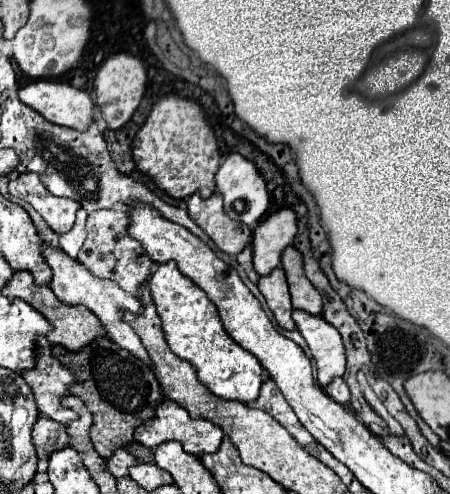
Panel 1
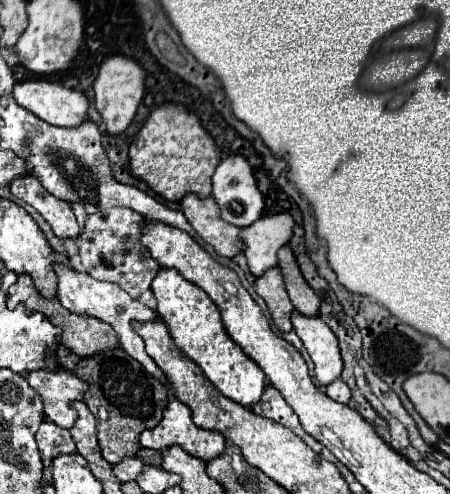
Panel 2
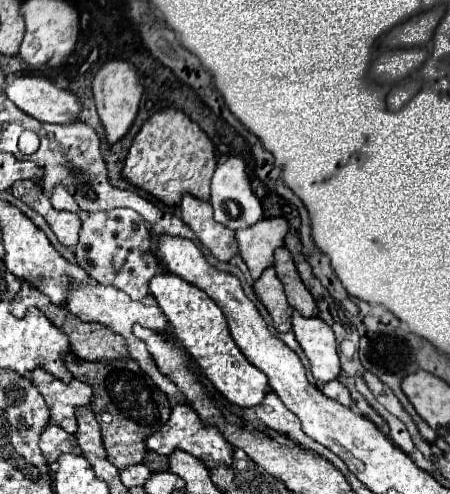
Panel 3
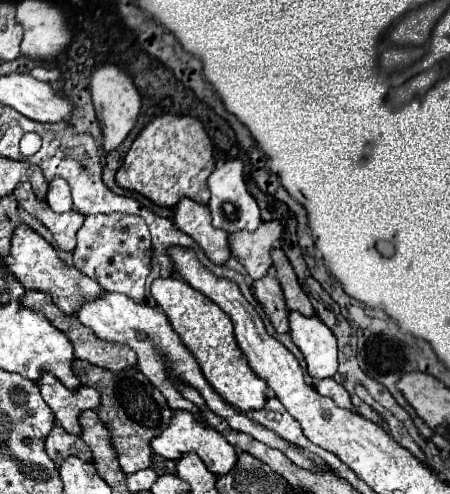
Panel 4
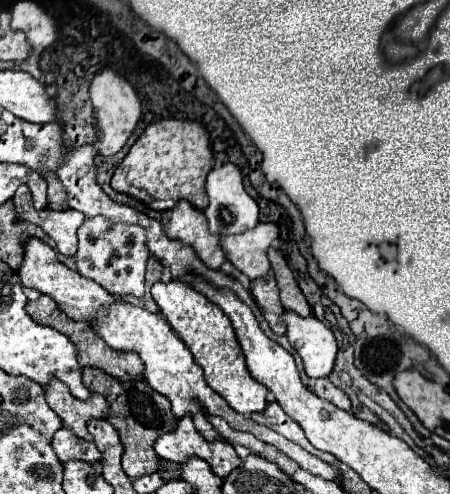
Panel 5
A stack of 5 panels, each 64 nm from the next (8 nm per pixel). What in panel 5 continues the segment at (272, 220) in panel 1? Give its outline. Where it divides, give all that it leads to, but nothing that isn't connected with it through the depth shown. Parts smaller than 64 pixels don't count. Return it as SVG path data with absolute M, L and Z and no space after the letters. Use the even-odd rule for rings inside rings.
M266 222L242 234L222 236L222 250L226 258L250 280L264 278L270 272L270 260L266 256L266 250L278 236L278 226L274 222Z

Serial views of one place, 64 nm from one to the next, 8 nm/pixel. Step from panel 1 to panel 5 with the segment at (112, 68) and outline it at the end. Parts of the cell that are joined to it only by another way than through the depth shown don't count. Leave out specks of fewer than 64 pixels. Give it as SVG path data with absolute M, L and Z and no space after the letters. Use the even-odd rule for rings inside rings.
M104 68L102 72L98 72L90 84L90 98L92 98L92 106L96 112L96 132L98 132L98 154L102 156L112 156L116 154L128 140L128 136L132 134L132 130L136 128L142 108L140 108L140 98L134 92L134 88L130 86L130 82L120 76L118 72L114 72L112 68Z

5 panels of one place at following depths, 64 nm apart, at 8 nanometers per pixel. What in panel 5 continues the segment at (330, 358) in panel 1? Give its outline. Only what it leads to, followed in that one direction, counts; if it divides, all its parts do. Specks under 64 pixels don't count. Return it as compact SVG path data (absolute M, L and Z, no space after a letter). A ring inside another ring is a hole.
M284 312L284 322L286 322L286 336L290 340L290 344L296 348L296 352L300 354L302 362L304 362L304 370L310 378L324 378L330 376L330 372L334 370L334 362L336 362L336 338L332 336L332 330L326 328L320 320L316 320L316 316L296 316L296 312Z

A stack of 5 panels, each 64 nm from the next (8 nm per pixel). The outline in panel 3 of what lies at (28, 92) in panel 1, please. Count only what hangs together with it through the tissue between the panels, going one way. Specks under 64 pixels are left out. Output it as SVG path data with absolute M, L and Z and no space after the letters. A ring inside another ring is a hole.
M16 76L2 90L20 110L40 122L72 124L82 110L82 100L76 94L40 76Z

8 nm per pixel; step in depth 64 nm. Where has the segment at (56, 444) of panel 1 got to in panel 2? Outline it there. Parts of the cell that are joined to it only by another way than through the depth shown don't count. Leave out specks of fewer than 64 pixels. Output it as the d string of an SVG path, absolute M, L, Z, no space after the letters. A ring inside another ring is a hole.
M44 420L36 432L36 442L38 442L38 450L42 456L42 464L48 470L52 464L52 458L56 458L58 454L66 454L66 452L76 452L74 440L70 436L70 432L66 428L60 428L56 424L52 424L50 420Z

